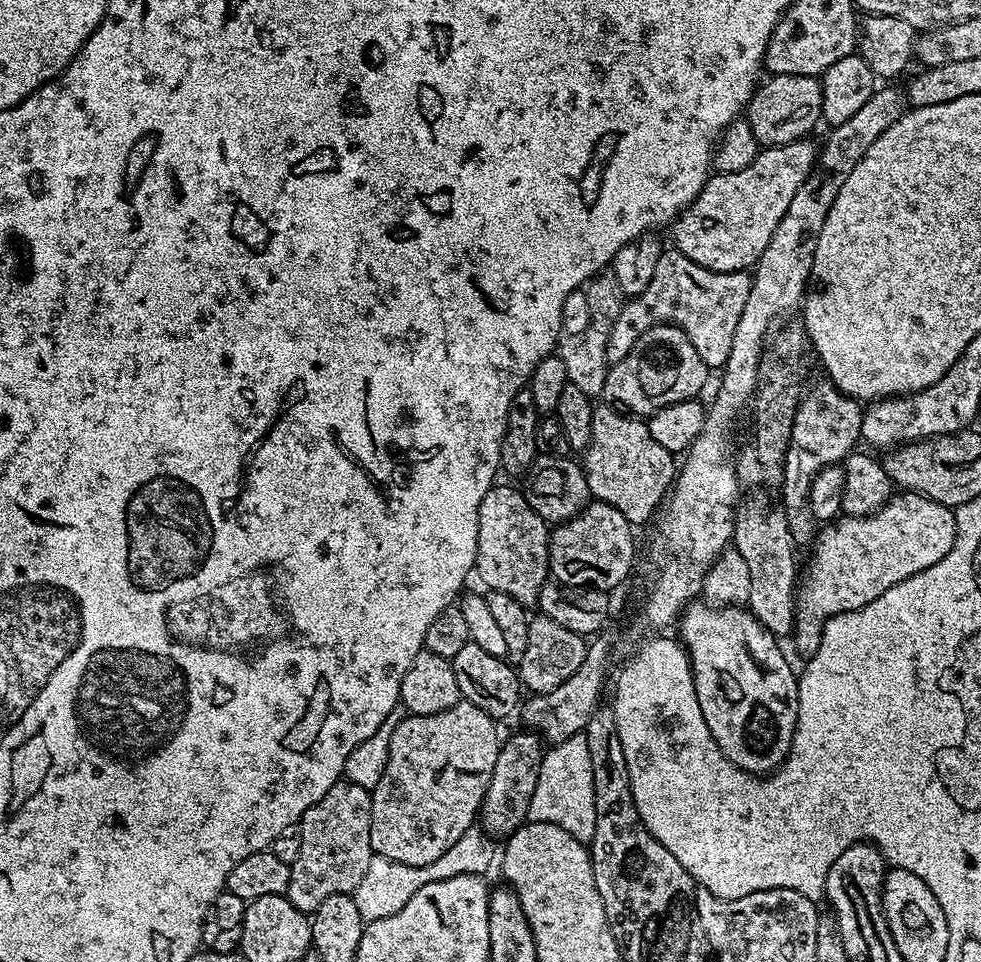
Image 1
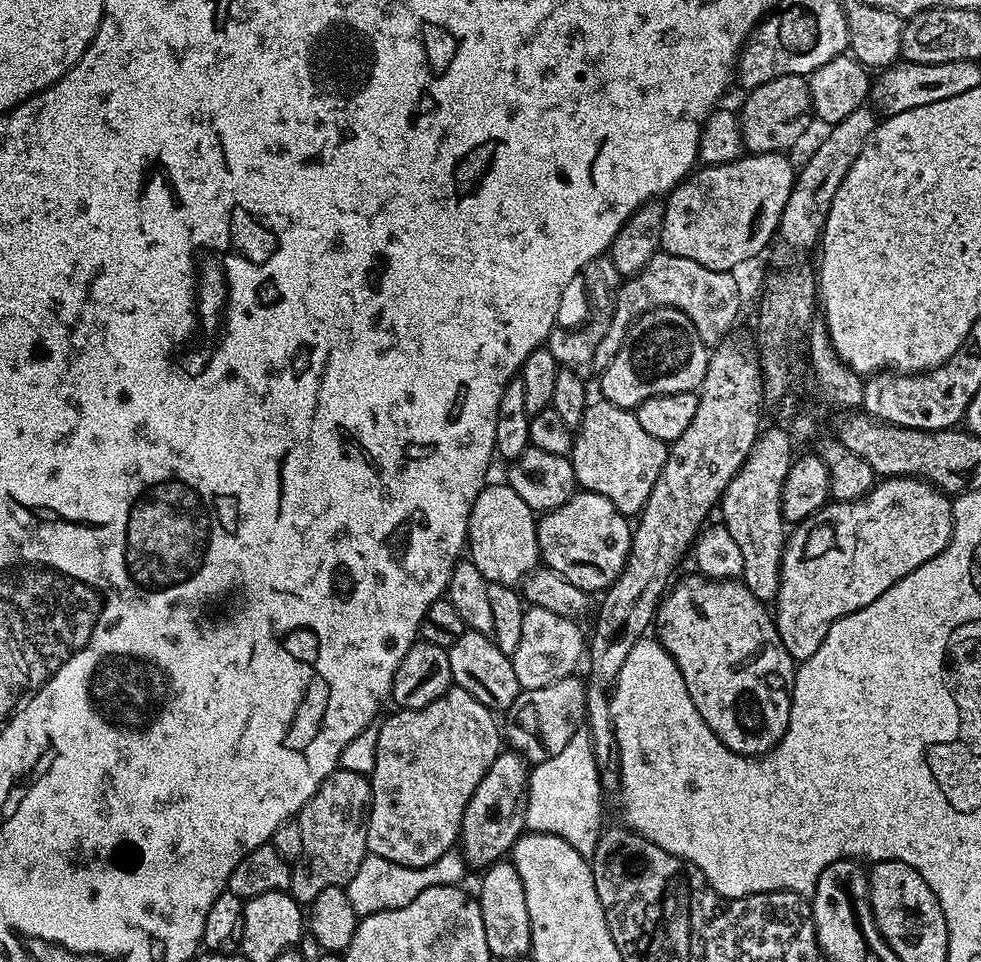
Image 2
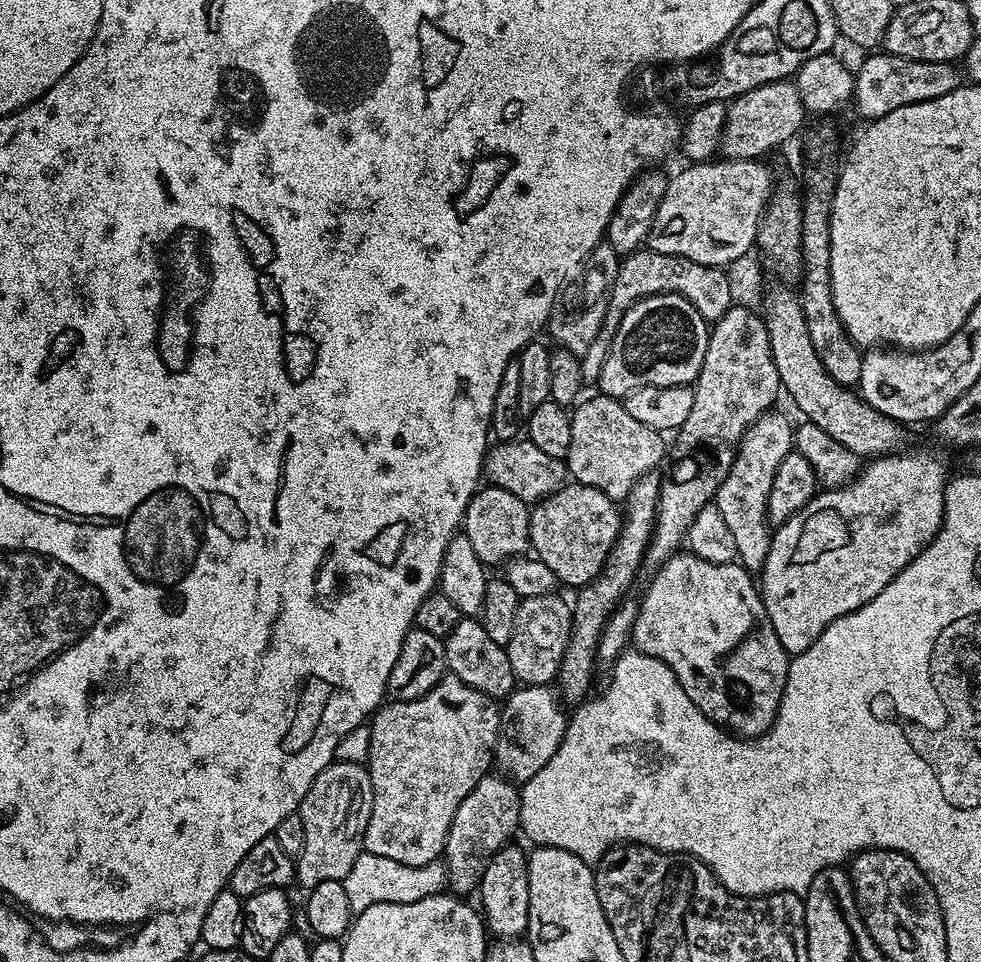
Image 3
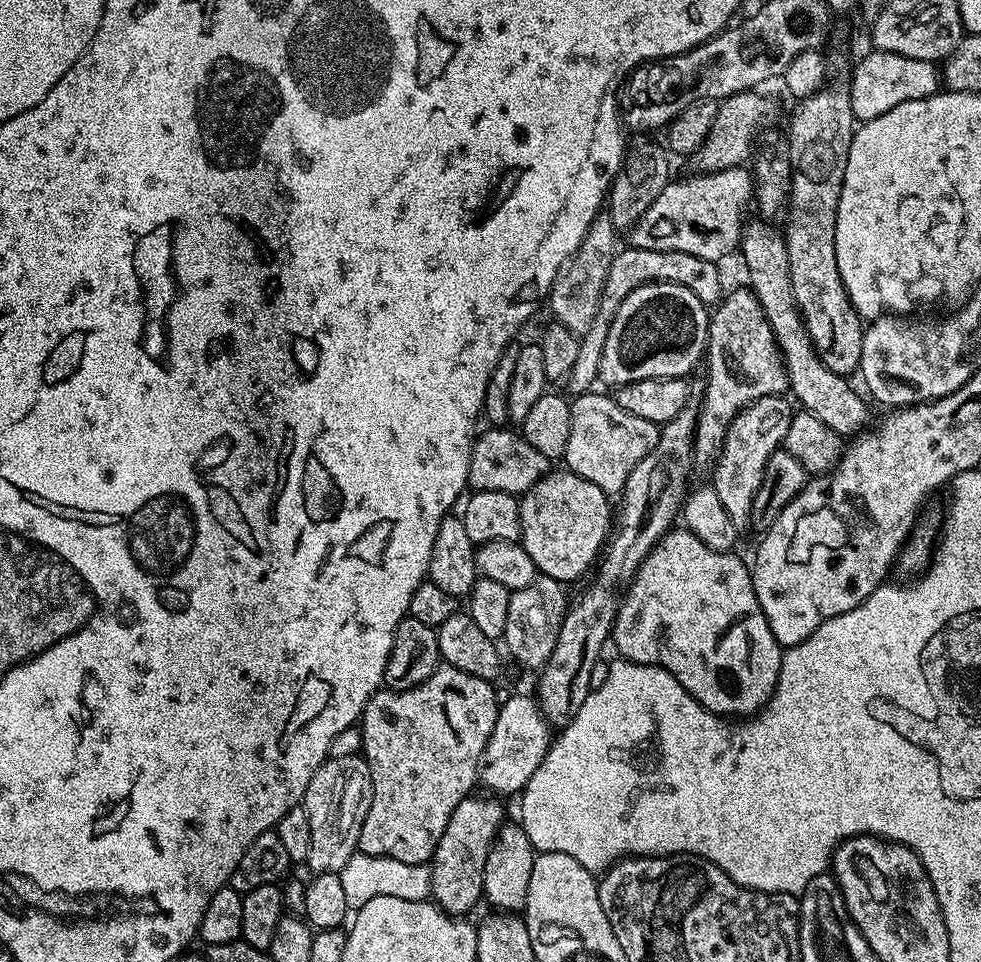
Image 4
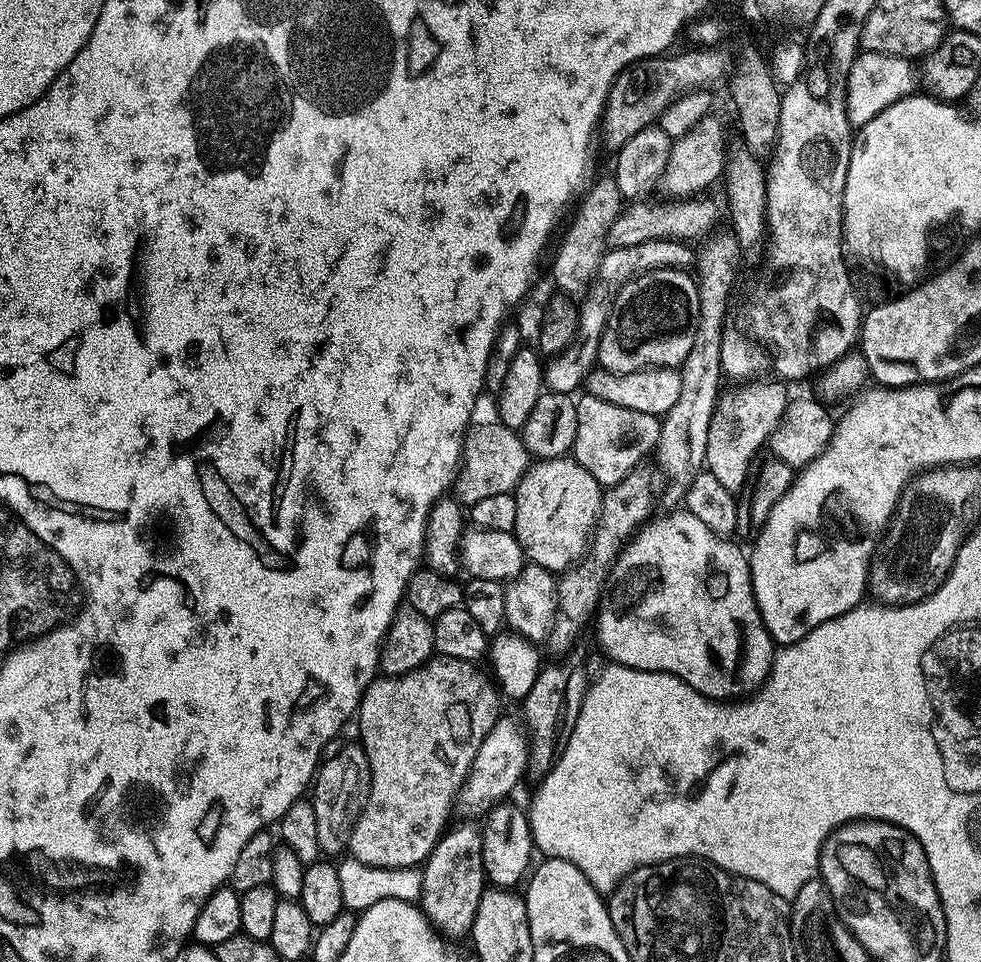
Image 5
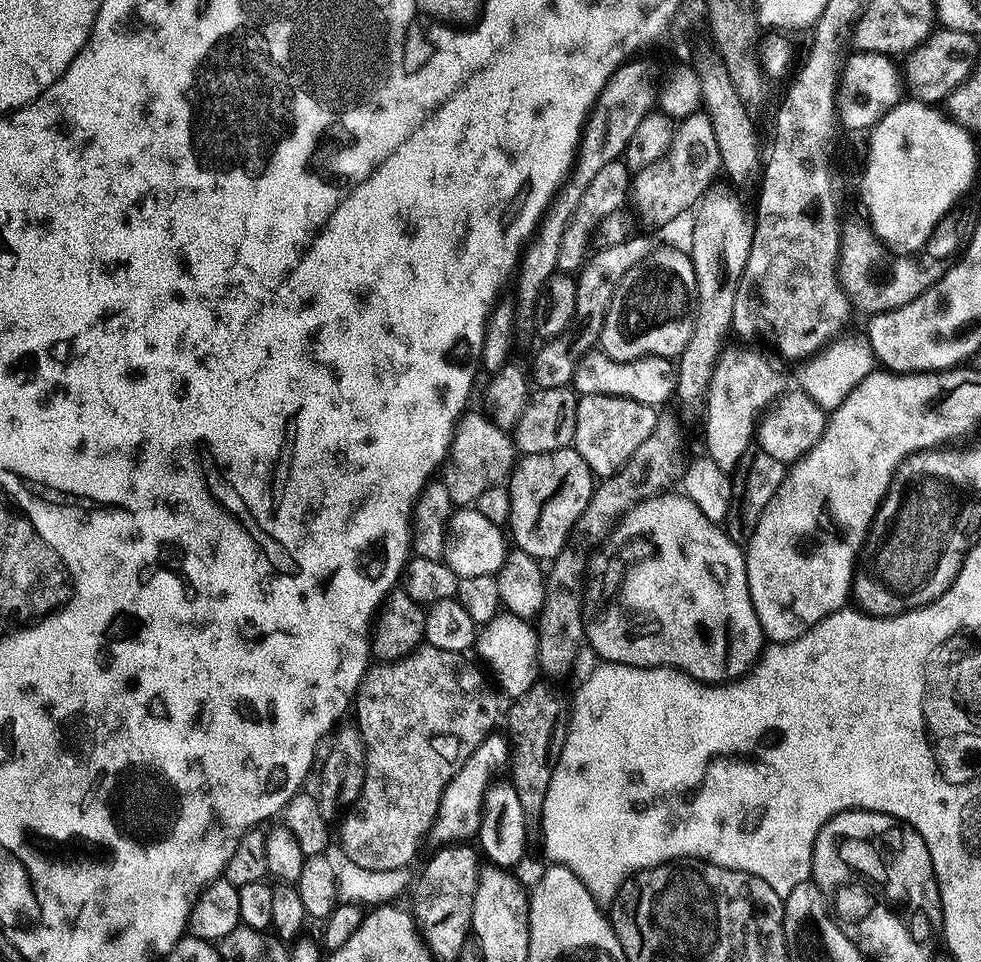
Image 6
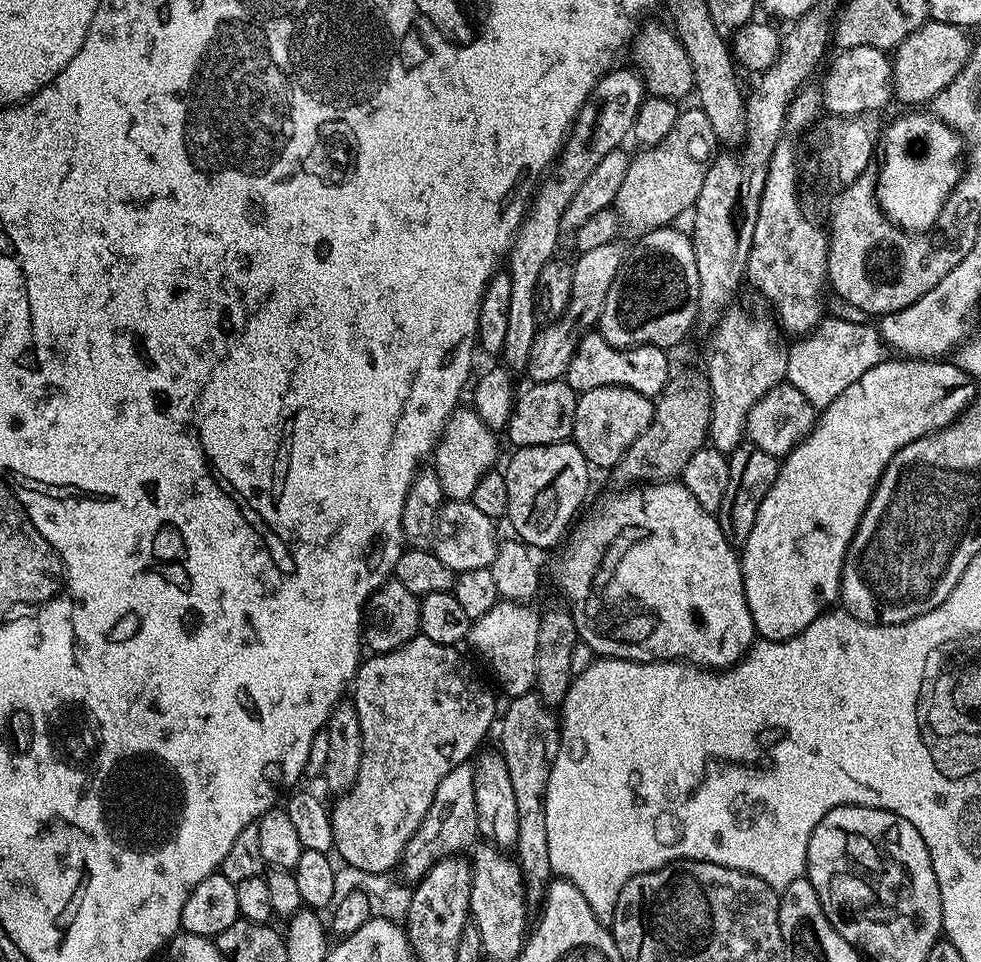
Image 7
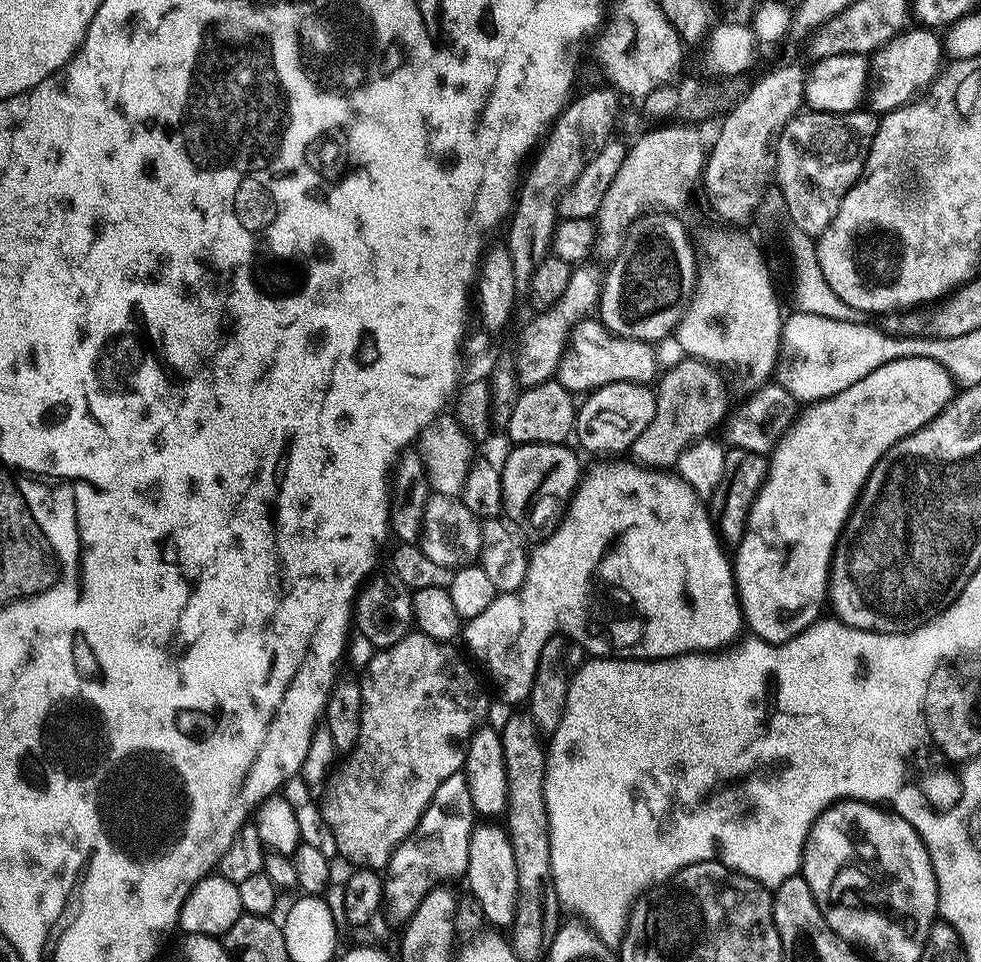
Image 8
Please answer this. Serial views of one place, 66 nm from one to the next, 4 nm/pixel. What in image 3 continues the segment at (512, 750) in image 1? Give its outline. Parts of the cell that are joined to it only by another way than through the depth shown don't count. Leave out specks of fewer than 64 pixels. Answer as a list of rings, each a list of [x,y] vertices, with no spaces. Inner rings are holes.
[[[489,774],[481,778],[466,798],[462,798],[458,814],[454,814],[454,822],[450,822],[442,853],[444,869],[448,872],[447,887],[453,893],[475,893],[482,882],[482,874],[486,874],[486,866],[490,866],[490,858],[494,858],[494,854],[515,837],[512,835],[517,835],[520,793],[521,789],[507,775]]]

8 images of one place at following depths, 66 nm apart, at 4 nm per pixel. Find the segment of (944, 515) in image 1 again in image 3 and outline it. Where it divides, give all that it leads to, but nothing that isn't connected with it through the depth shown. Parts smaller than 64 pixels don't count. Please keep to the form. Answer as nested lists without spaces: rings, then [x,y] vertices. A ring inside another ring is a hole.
[[[928,452],[917,456],[889,454],[869,459],[851,484],[817,491],[816,497],[794,518],[772,533],[770,554],[758,576],[766,614],[788,653],[806,650],[824,633],[826,626],[870,602],[906,565],[928,547],[944,524],[944,464]]]

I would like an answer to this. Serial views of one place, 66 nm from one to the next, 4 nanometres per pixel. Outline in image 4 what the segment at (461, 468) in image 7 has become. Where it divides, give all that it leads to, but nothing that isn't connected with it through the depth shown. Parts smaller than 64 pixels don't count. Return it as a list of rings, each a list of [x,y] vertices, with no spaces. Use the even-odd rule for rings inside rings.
[[[481,431],[472,445],[468,482],[475,491],[498,490],[519,498],[530,491],[543,476],[548,475],[550,461],[538,454],[538,450],[534,450],[534,446],[530,446],[530,442],[526,442],[519,431],[488,431],[490,432]]]

